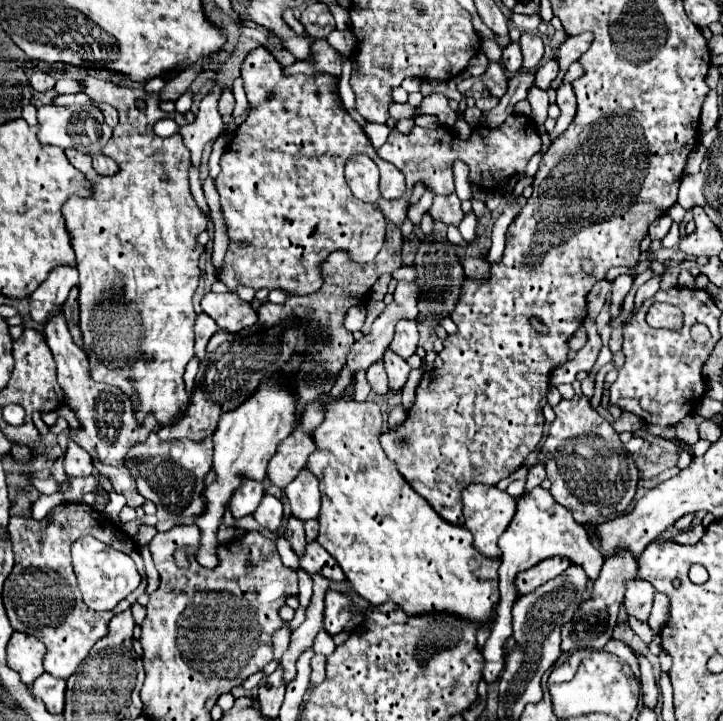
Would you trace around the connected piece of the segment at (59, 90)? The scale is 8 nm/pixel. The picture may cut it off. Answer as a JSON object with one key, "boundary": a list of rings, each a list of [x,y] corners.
{"boundary":[[[58,80],[54,86],[56,94],[76,94],[82,90],[82,84],[76,80]]]}

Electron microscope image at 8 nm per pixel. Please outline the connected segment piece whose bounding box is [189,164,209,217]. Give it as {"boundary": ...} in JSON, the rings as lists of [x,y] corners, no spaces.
{"boundary":[[[191,164],[189,167],[190,189],[198,206],[200,206],[201,210],[204,212],[204,215],[207,217],[209,208],[202,190],[202,183],[199,175],[199,170]]]}

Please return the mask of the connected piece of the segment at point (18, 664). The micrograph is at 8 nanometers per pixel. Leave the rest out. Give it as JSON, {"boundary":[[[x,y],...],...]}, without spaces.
{"boundary":[[[14,632],[10,642],[8,642],[8,664],[12,666],[12,670],[16,670],[20,674],[20,678],[26,682],[26,684],[32,684],[42,672],[44,672],[44,656],[46,656],[46,646],[44,642],[40,642],[38,638],[34,636],[28,636],[28,634],[22,634],[22,632]]]}

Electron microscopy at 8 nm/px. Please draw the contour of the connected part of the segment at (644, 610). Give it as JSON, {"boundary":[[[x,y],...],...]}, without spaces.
{"boundary":[[[646,580],[628,582],[628,590],[624,594],[624,606],[626,606],[628,616],[634,616],[642,622],[648,620],[652,600],[654,600],[654,592],[656,592],[656,588]]]}

